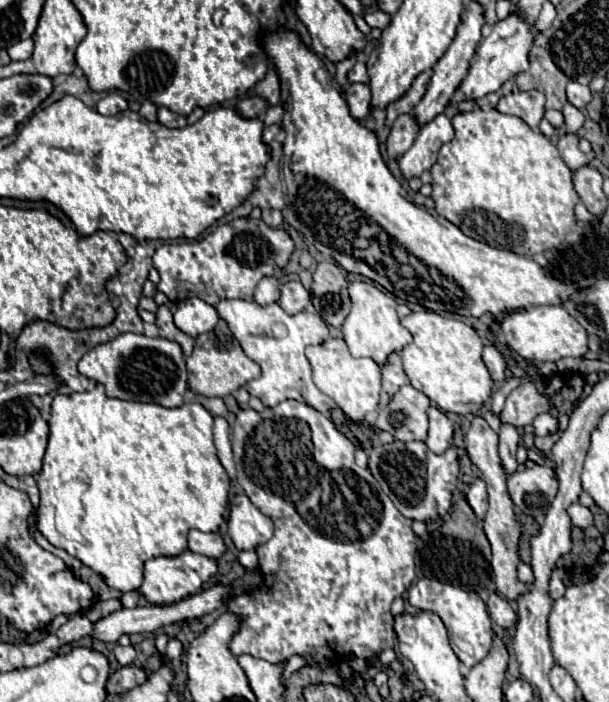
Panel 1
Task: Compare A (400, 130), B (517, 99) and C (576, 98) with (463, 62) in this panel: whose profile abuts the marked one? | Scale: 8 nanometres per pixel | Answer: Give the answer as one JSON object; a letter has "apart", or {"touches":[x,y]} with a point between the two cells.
{"A":{"touches":[415,119]},"B":"apart","C":"apart"}

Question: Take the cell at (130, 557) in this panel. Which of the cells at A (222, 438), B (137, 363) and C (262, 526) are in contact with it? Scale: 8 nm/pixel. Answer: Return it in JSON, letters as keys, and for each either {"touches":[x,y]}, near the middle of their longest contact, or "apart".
{"A":{"touches":[217,452]},"B":{"touches":[134,400]},"C":{"touches":[227,506]}}

